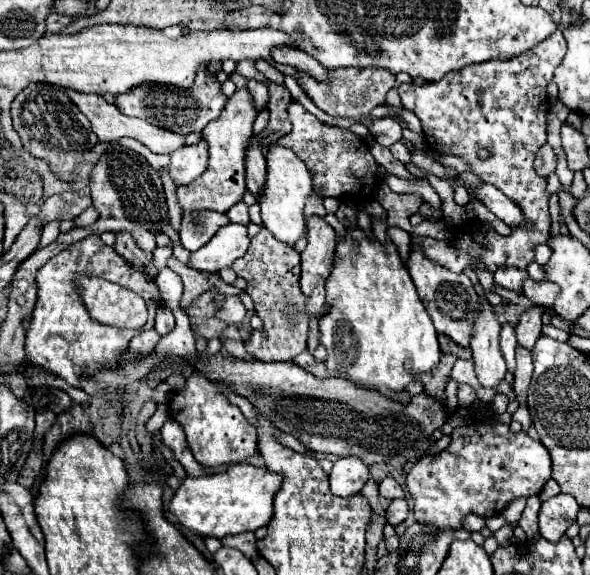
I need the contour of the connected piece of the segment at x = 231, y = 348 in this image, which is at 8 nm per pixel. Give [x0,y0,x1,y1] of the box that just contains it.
[222,340,256,361]

